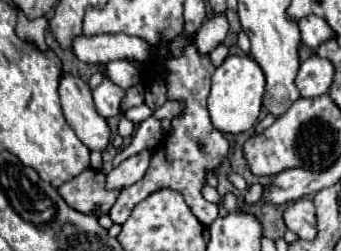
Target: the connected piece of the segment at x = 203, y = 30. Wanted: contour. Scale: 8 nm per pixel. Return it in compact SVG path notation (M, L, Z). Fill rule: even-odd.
M210 16L198 30L196 38L194 38L194 46L198 50L198 54L210 54L226 36L228 32L228 22L226 16Z

